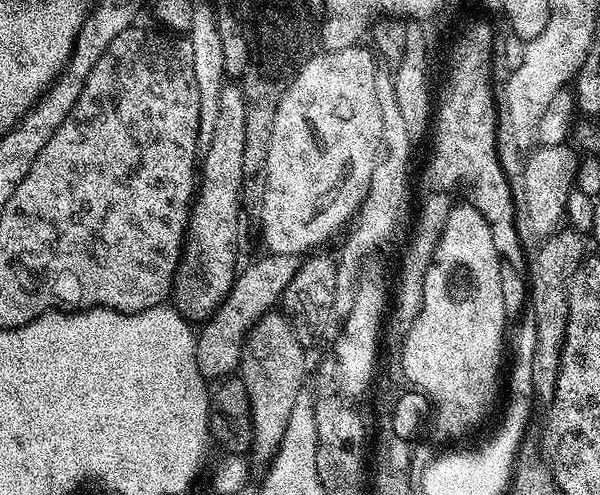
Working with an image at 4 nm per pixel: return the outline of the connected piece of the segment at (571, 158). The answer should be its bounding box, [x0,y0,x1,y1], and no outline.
[521,142,579,240]

